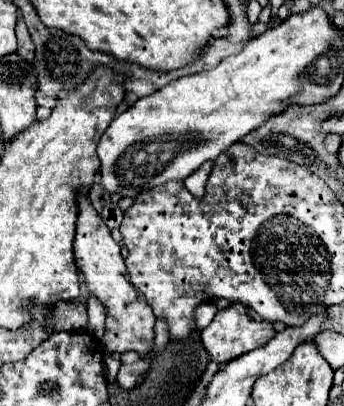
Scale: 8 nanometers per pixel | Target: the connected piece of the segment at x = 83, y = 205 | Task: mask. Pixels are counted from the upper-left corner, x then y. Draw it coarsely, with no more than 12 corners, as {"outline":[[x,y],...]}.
{"outline":[[78,197],[74,257],[106,309],[108,353],[146,355],[156,317],[120,245]]}

